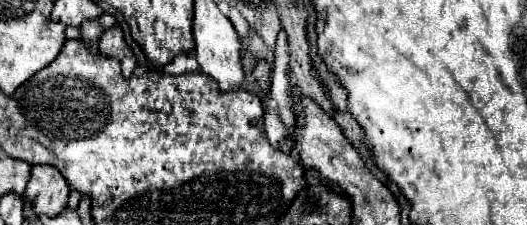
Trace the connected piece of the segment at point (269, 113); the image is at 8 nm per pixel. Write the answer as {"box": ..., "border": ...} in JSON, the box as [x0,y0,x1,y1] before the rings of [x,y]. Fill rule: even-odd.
{"box":[265,110,287,148],"border":[[[265,110],[265,132],[267,132],[267,138],[269,138],[269,142],[277,148],[279,146],[279,140],[287,134],[287,130],[285,130],[285,126],[281,124],[281,120],[279,120],[279,114],[277,114],[277,110]]]}

